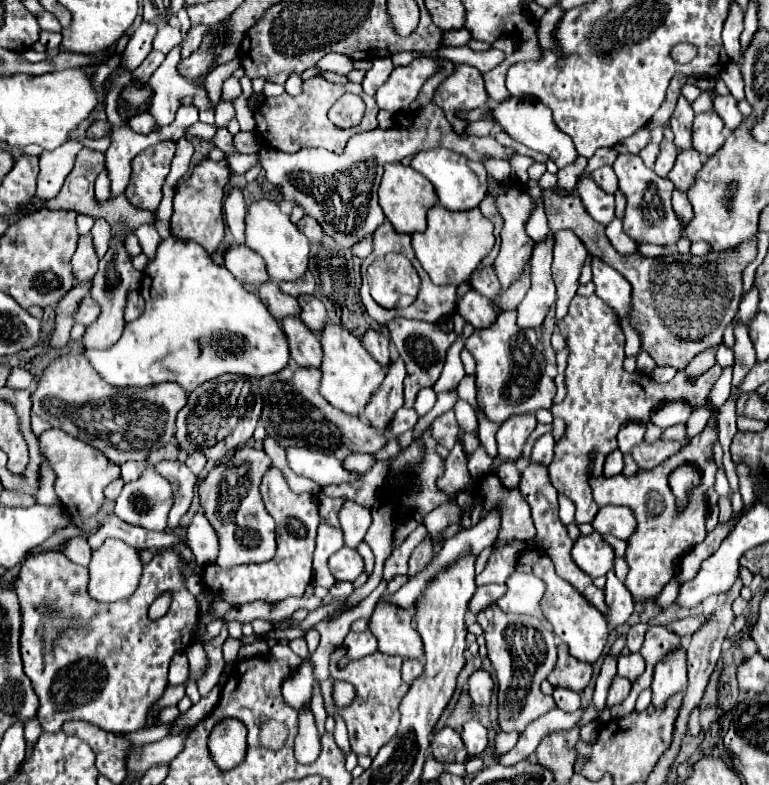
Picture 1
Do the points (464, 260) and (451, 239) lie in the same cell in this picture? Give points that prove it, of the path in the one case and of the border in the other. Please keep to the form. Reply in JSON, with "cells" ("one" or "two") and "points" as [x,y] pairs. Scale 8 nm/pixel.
{"cells":"one","points":[[458,250]]}

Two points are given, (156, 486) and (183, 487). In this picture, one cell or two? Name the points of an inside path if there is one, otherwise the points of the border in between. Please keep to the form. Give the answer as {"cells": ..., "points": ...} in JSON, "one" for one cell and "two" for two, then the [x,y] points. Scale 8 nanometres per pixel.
{"cells":"two","points":[[153,467],[156,472],[159,472],[166,480],[169,480],[173,488],[174,501],[168,516],[167,531]]}

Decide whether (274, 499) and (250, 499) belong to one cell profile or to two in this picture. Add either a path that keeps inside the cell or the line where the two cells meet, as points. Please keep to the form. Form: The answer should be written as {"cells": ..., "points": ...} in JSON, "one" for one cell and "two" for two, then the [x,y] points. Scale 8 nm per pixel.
{"cells":"two","points":[[275,554],[277,550],[275,520],[266,510],[266,505],[259,491],[264,474],[271,466]]}

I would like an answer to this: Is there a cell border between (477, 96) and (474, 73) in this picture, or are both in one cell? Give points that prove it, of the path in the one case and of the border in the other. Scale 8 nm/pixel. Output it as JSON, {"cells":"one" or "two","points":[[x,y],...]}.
{"cells":"one","points":[[471,85]]}

